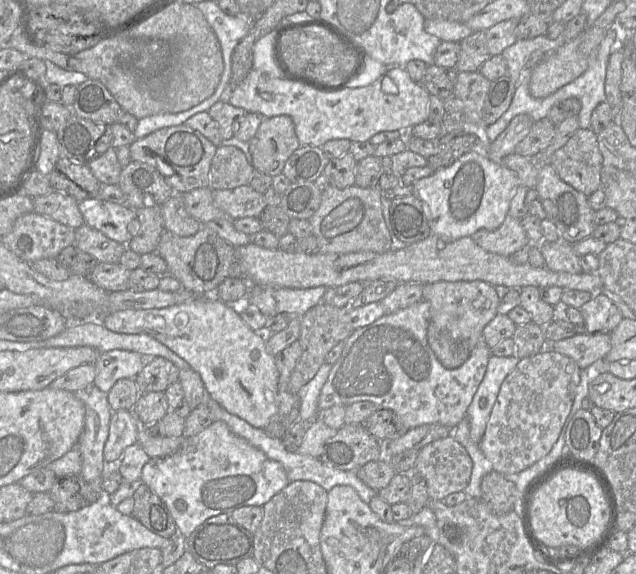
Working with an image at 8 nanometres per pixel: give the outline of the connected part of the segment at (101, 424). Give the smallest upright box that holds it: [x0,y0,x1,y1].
[76,386,113,488]

